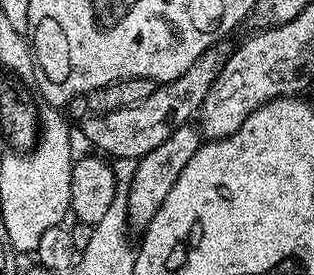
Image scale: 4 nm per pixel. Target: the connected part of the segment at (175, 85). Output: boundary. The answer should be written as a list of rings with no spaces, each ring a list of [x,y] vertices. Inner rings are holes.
[[[219,47],[209,48],[178,78],[161,83],[146,98],[146,102],[138,102],[138,106],[126,106],[126,110],[110,110],[110,114],[101,116],[92,114],[83,121],[82,127],[86,138],[90,138],[93,149],[99,150],[108,158],[134,158],[150,154],[154,146],[162,146],[174,130],[189,123],[199,113],[204,99],[210,94],[218,74],[224,68],[225,53],[220,53]],[[101,148],[101,150],[99,149]]]

